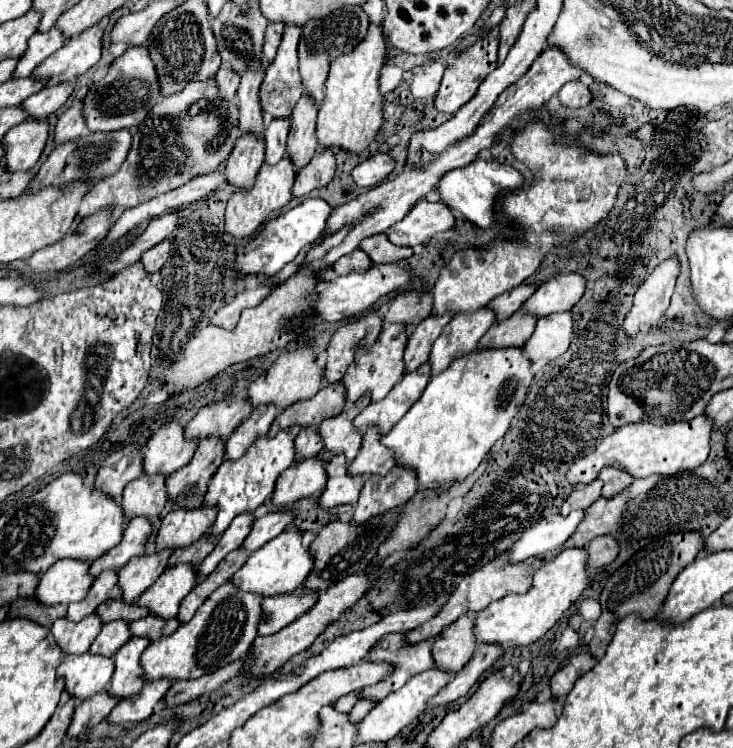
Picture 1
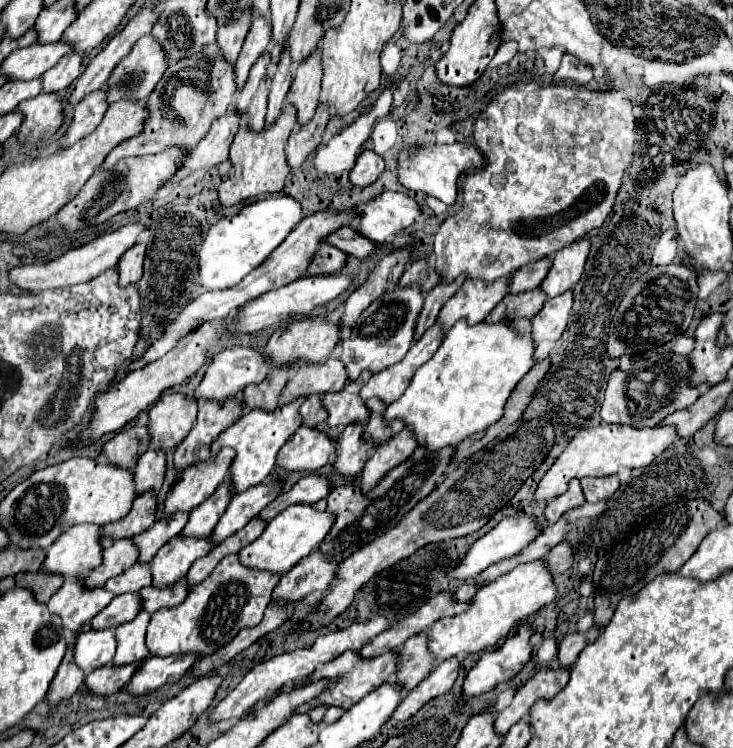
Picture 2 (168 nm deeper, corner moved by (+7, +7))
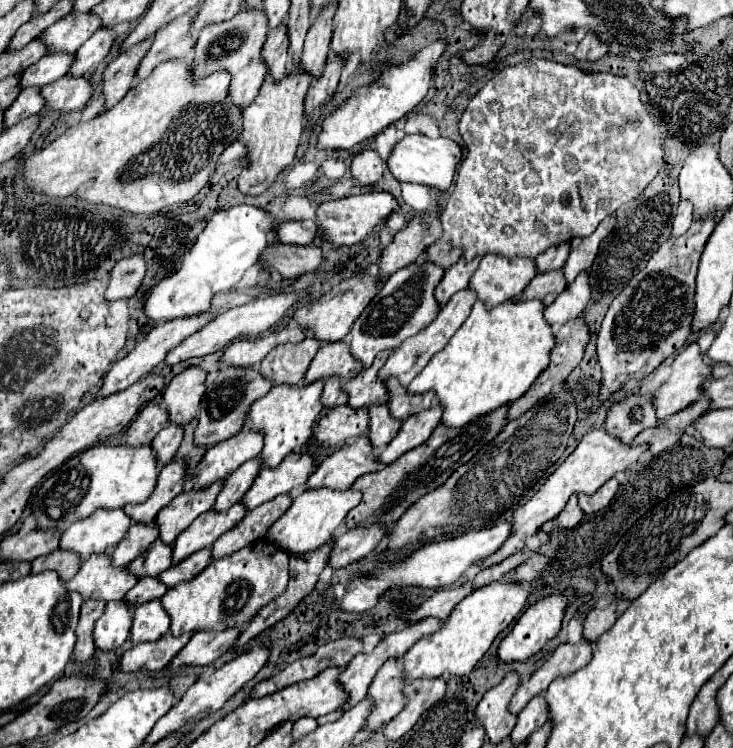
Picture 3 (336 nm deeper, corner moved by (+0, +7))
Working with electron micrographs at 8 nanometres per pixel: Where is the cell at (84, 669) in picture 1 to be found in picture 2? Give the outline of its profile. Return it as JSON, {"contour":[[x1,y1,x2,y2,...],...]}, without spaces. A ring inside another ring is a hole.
{"contour":[[114,628,82,632,74,644,74,660,84,672,112,664,116,652]]}

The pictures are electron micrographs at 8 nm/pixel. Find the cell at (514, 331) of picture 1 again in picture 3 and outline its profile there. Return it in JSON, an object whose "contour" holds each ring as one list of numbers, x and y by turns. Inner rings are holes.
{"contour":[[557,270,557,272,545,272,545,274,537,274,531,284,523,290,523,294,517,298,517,300,541,300,545,306,549,306,565,288,565,278,563,278,563,272]]}

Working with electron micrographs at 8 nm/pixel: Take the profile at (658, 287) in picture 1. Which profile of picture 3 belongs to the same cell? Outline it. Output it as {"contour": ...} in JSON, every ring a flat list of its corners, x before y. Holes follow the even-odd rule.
{"contour":[[683,200,683,202,679,202,679,210,677,210,677,216,673,220,673,232,671,232,671,236,673,238,683,236,689,230,691,224,693,224,693,206,685,204,685,200]]}

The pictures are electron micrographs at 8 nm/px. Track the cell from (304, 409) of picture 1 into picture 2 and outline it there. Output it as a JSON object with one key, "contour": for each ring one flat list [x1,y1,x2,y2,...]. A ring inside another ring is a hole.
{"contour":[[336,358,326,360,326,364,302,364,288,380,280,396,280,404,294,402,298,396,338,392,346,382,346,368,342,368,342,362]]}

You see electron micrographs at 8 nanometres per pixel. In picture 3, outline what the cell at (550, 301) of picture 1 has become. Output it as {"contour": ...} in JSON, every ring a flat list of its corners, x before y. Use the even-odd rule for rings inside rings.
{"contour":[[611,216,609,220,603,220,603,224,597,226,597,230,591,236,571,240,571,252,569,252,569,258,563,266,563,274,565,274,567,284,571,284,579,272,585,272,591,268,601,240,611,232,613,226,615,226,615,218]]}

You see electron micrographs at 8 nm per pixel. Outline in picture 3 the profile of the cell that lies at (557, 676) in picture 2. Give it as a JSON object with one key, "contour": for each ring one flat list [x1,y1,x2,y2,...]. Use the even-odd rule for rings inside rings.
{"contour":[[579,640,577,644,561,644,551,654,551,658,529,680,521,682,515,696,511,698,509,710,517,716,529,704,529,700,533,700,535,696,541,696,555,678,571,676,573,672,587,666,589,660,591,660,591,644,589,642]]}

